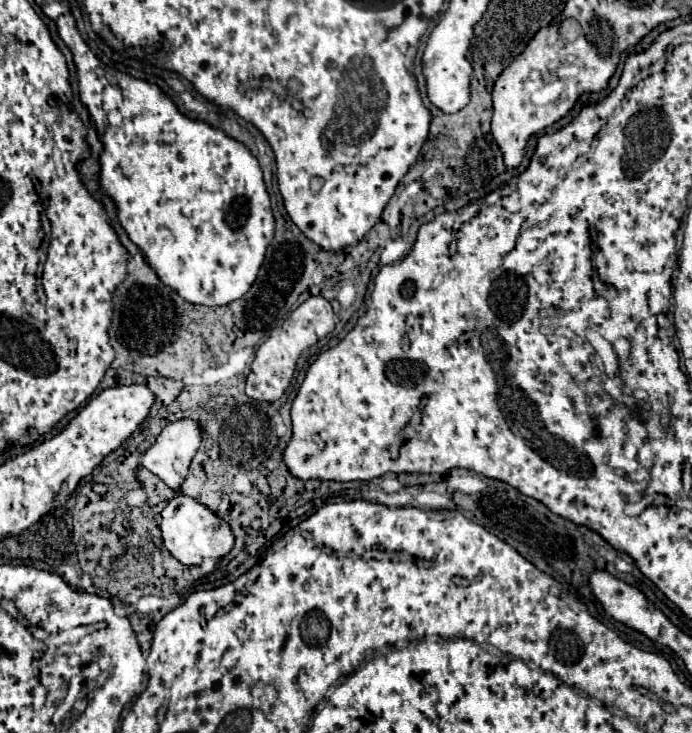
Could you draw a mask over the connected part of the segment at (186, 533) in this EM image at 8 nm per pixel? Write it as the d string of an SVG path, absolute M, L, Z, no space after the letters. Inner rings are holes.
M187 498L187 504L167 504L161 512L161 532L165 548L185 566L203 566L205 560L217 562L235 546L229 524L195 498Z

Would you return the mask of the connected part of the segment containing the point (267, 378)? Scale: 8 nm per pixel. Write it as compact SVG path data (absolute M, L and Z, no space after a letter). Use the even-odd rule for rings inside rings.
M311 296L307 302L303 302L291 316L283 322L283 326L271 334L257 350L257 356L251 364L251 372L247 376L247 396L263 402L275 402L279 400L285 390L291 384L291 378L295 374L297 358L303 350L315 346L321 338L331 334L335 330L335 314L331 304L323 296Z

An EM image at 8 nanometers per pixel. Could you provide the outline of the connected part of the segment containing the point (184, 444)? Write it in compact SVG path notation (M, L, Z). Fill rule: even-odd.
M177 420L161 430L157 442L145 452L143 466L179 492L189 464L201 446L201 428L193 420Z

